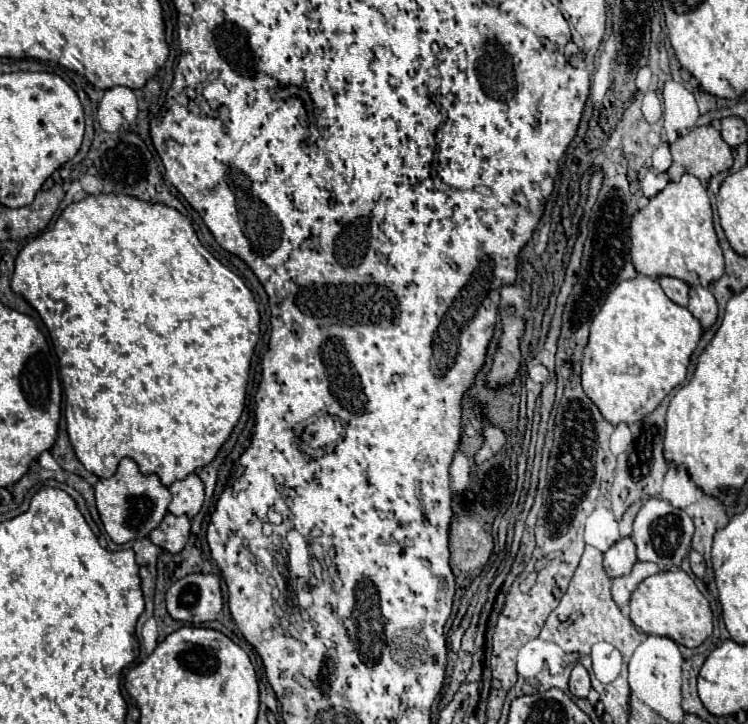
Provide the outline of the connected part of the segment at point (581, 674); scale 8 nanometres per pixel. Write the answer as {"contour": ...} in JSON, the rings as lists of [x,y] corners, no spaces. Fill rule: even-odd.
{"contour":[[[576,665],[572,669],[572,675],[570,675],[570,691],[576,695],[576,697],[586,697],[588,691],[590,691],[590,675],[586,671],[584,665]]]}

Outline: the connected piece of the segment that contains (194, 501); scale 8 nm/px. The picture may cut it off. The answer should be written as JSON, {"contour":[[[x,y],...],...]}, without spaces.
{"contour":[[[196,473],[188,475],[182,481],[174,481],[168,489],[172,493],[172,503],[168,507],[170,513],[186,515],[192,519],[200,511],[204,501],[204,485]]]}

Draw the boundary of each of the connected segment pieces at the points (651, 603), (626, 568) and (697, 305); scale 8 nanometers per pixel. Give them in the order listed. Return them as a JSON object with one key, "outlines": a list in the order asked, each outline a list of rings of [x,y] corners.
{"outlines":[[[[662,571],[642,581],[630,599],[630,619],[646,635],[668,637],[688,649],[698,647],[712,635],[712,609],[706,597],[698,591],[694,579],[682,571]]],[[[630,537],[620,539],[614,547],[610,547],[604,553],[604,571],[608,573],[610,579],[628,575],[632,571],[634,563],[636,563],[636,549],[634,549],[634,543]]],[[[692,287],[690,289],[688,311],[700,321],[702,329],[710,329],[716,323],[716,315],[718,315],[716,299],[710,293],[710,289],[706,289],[706,287]]]]}

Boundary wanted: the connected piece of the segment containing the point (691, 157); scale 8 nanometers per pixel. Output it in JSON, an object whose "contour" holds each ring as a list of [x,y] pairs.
{"contour":[[[712,125],[708,127],[696,127],[688,135],[678,137],[674,145],[670,145],[672,153],[672,167],[668,169],[670,181],[678,181],[684,173],[690,173],[698,177],[702,183],[708,183],[712,177],[716,177],[722,171],[728,171],[732,167],[732,149],[722,141],[720,131]]]}

